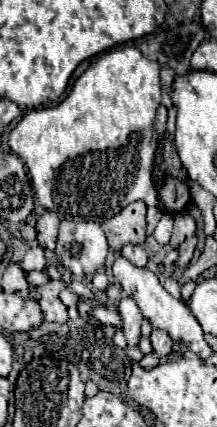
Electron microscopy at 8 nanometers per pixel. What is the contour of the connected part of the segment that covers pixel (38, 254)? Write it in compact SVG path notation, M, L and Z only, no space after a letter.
M32 247L24 253L24 257L20 259L20 269L24 273L30 273L30 271L42 271L46 267L46 259L44 259L44 251L42 247Z

